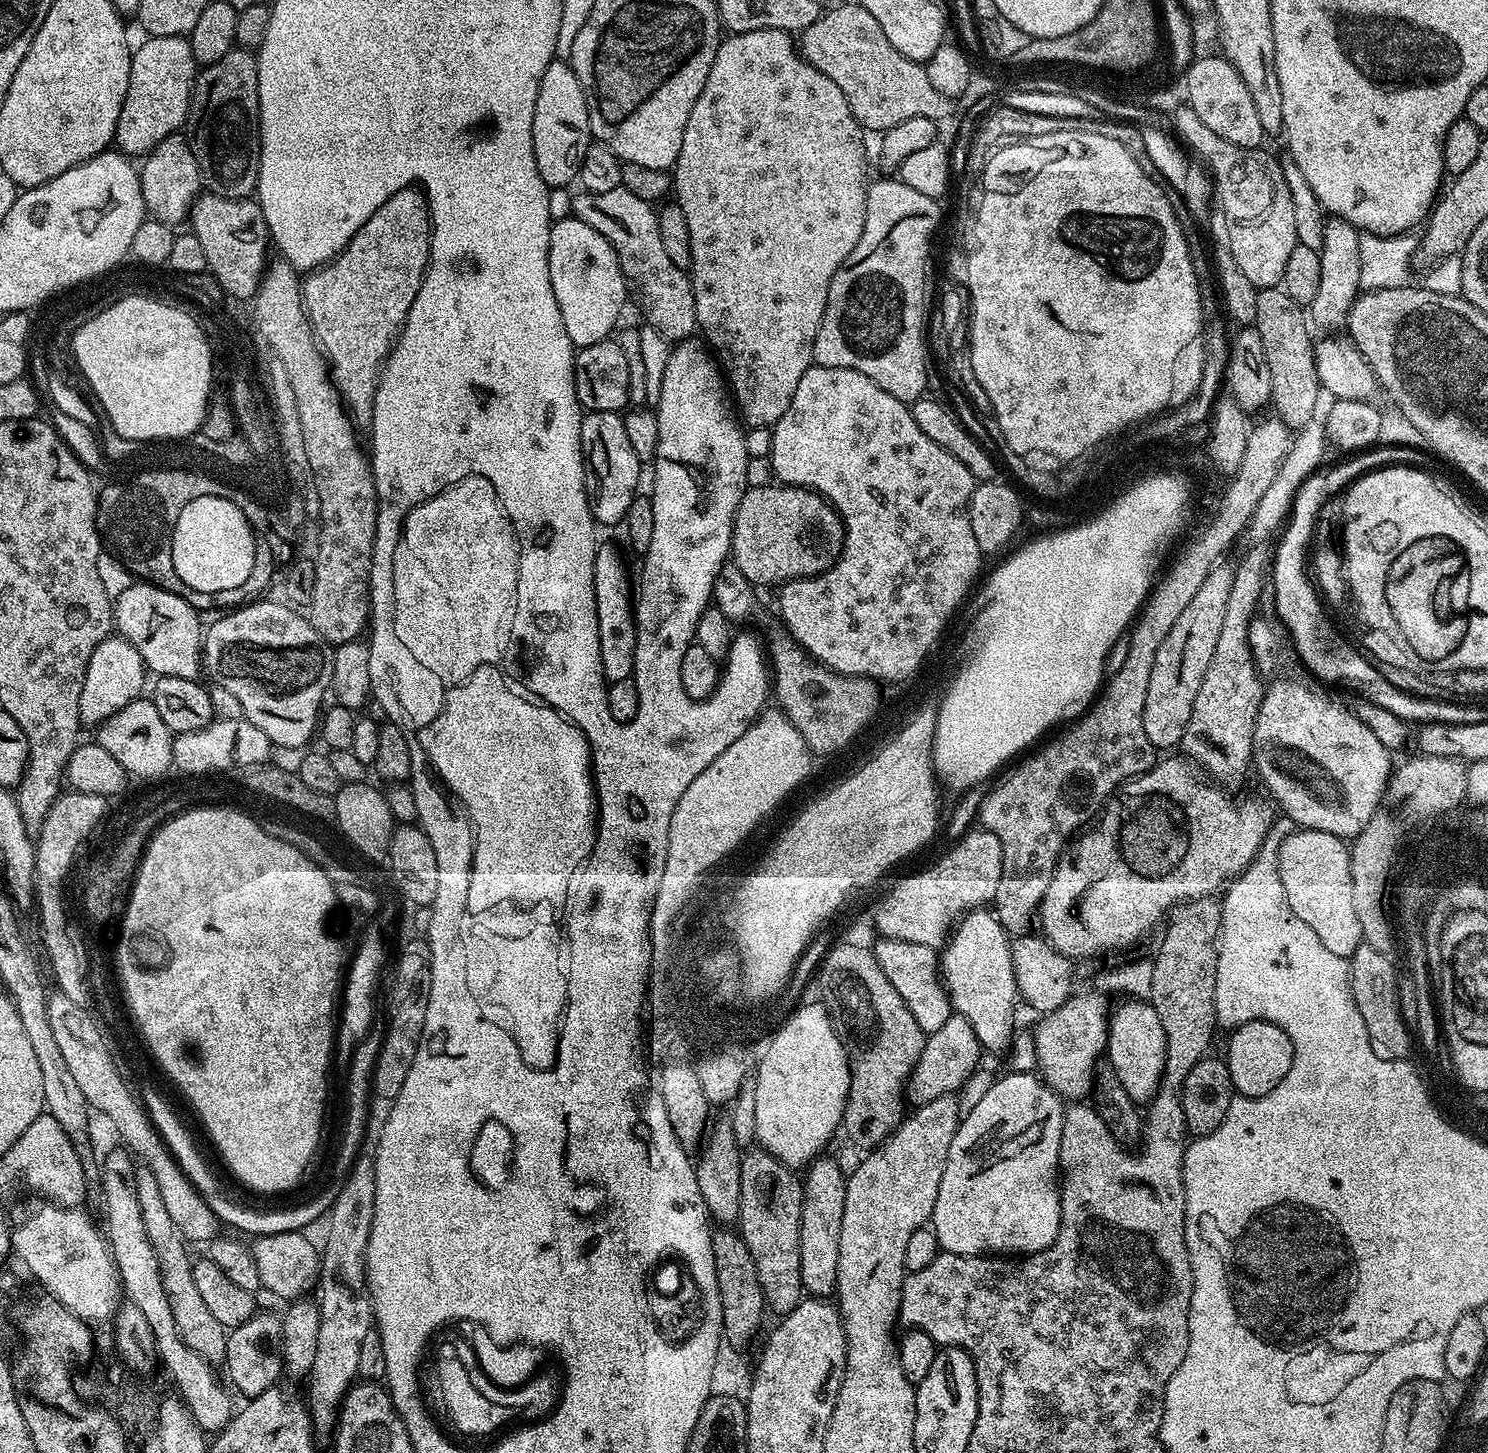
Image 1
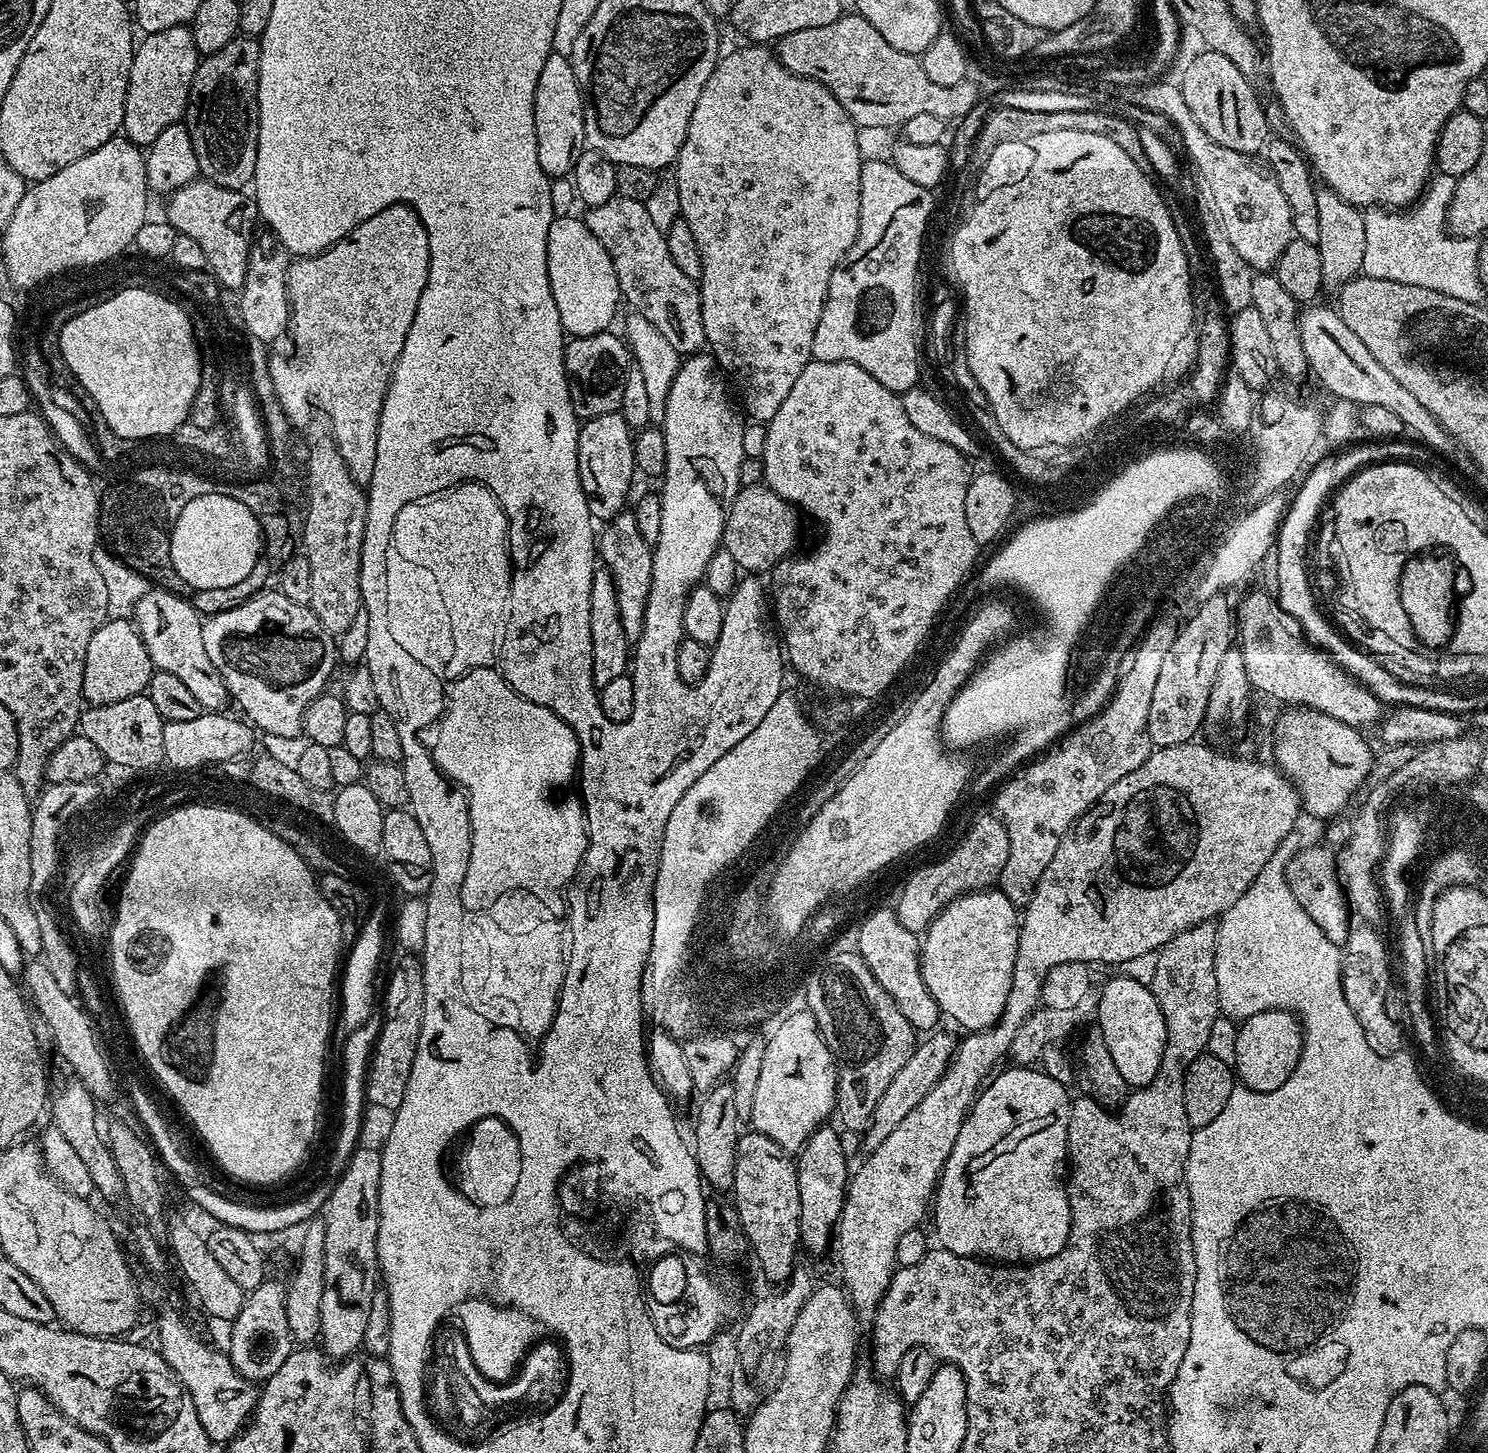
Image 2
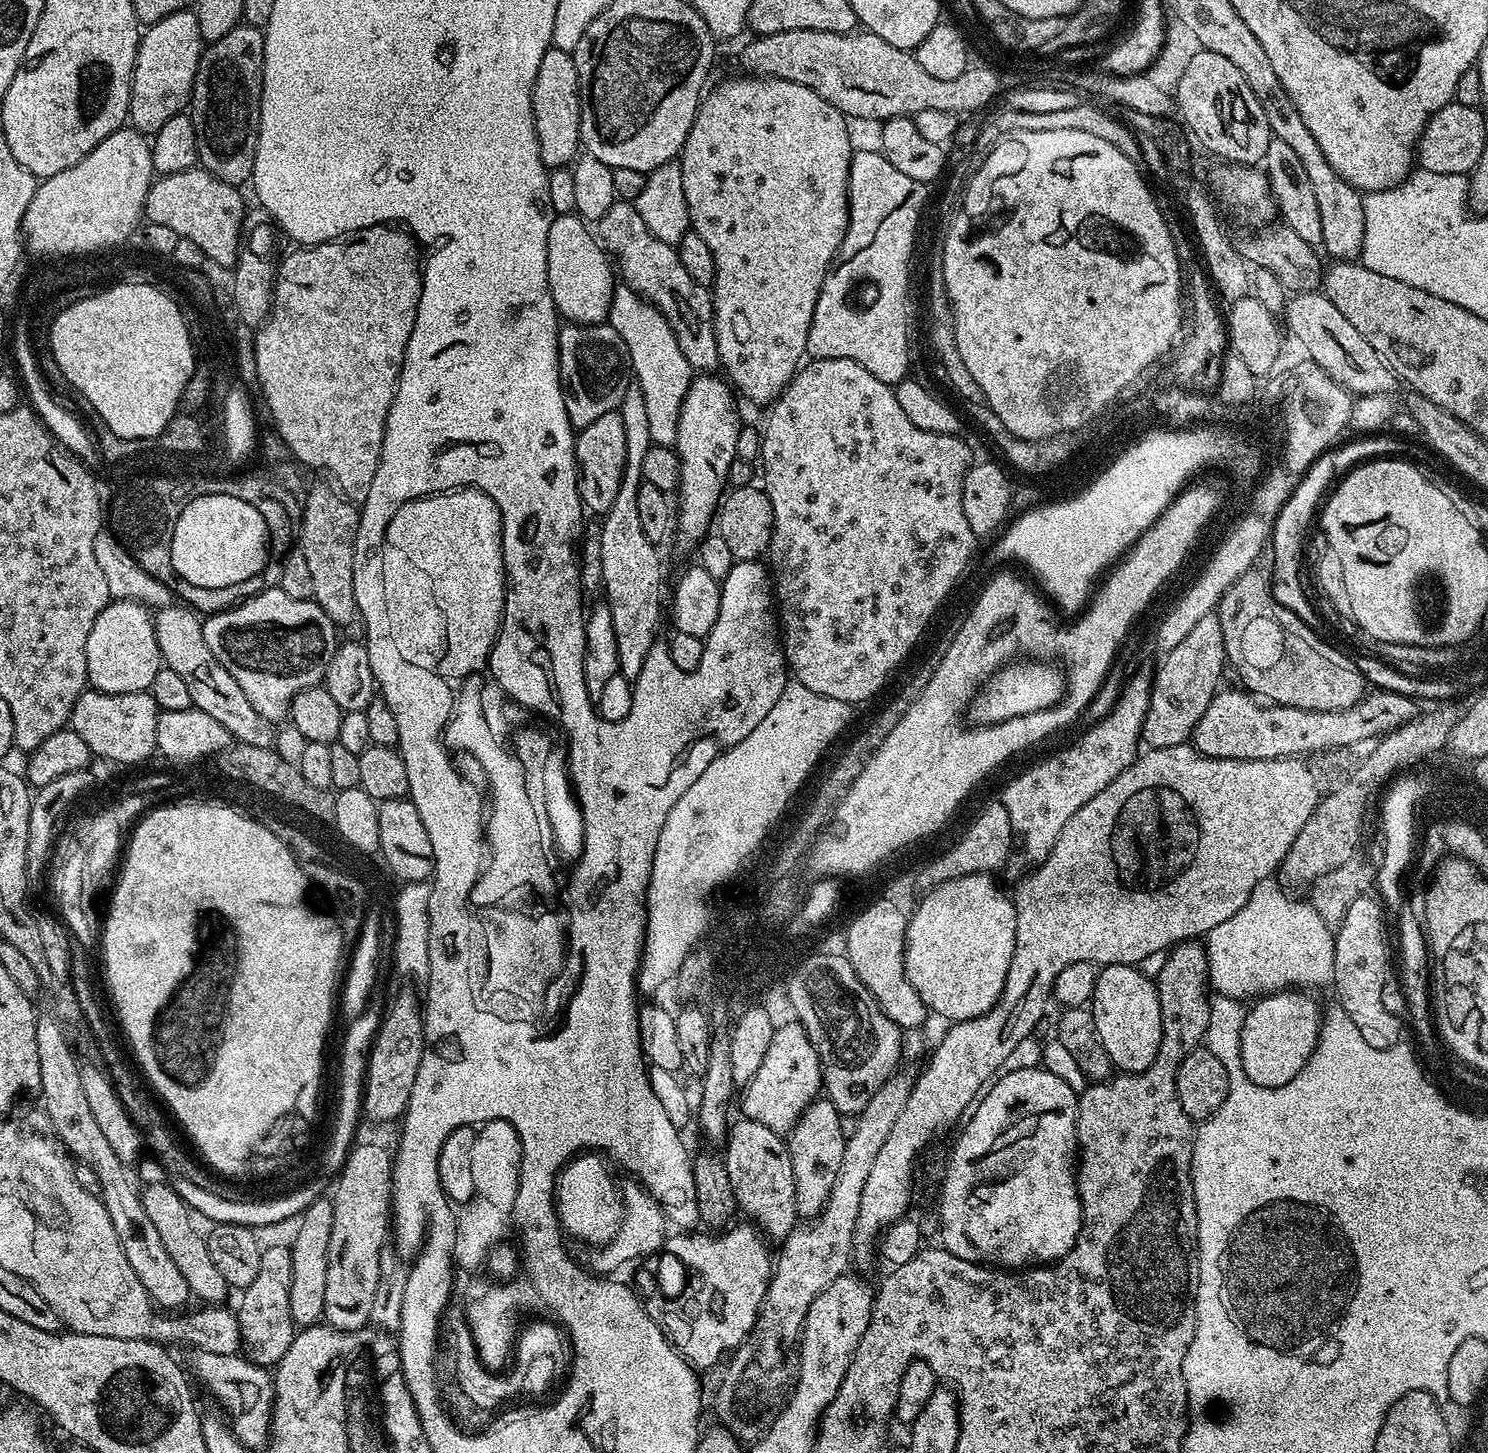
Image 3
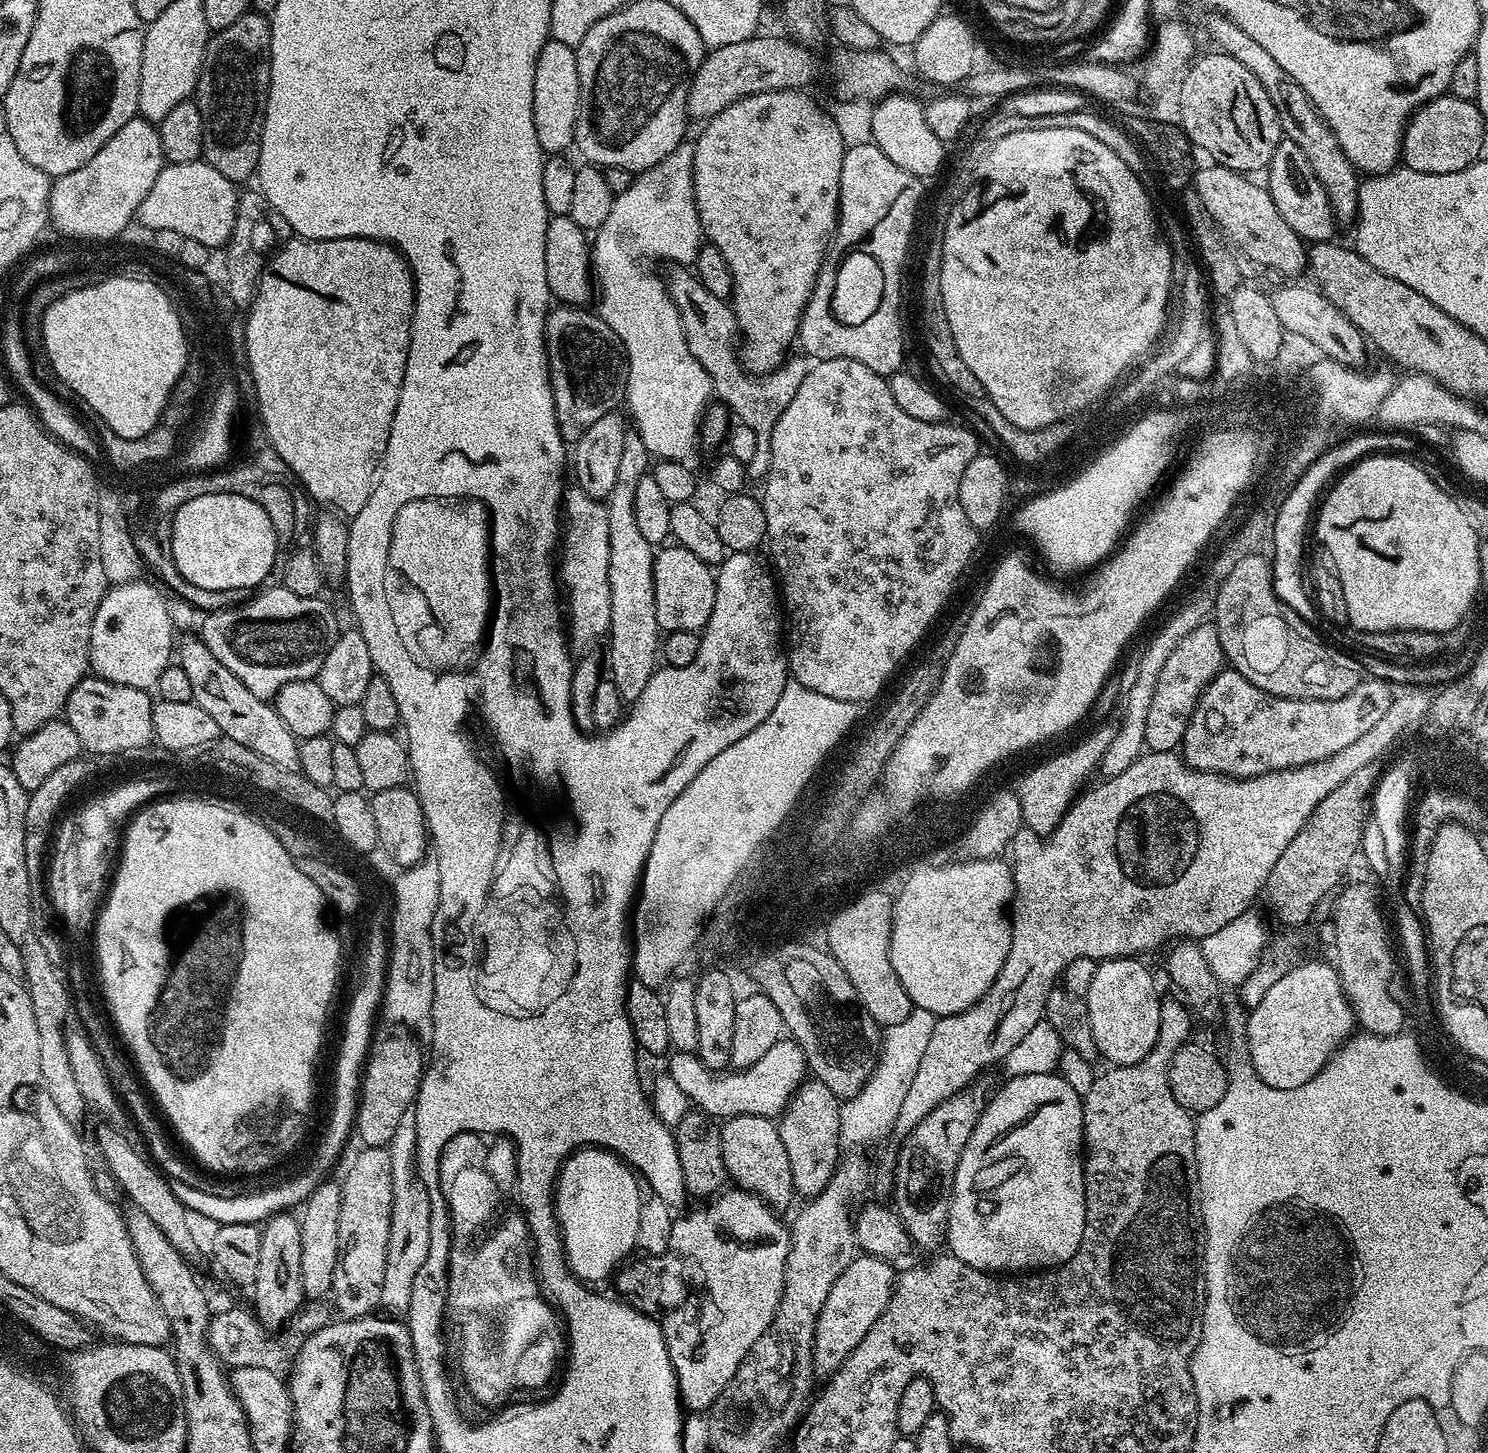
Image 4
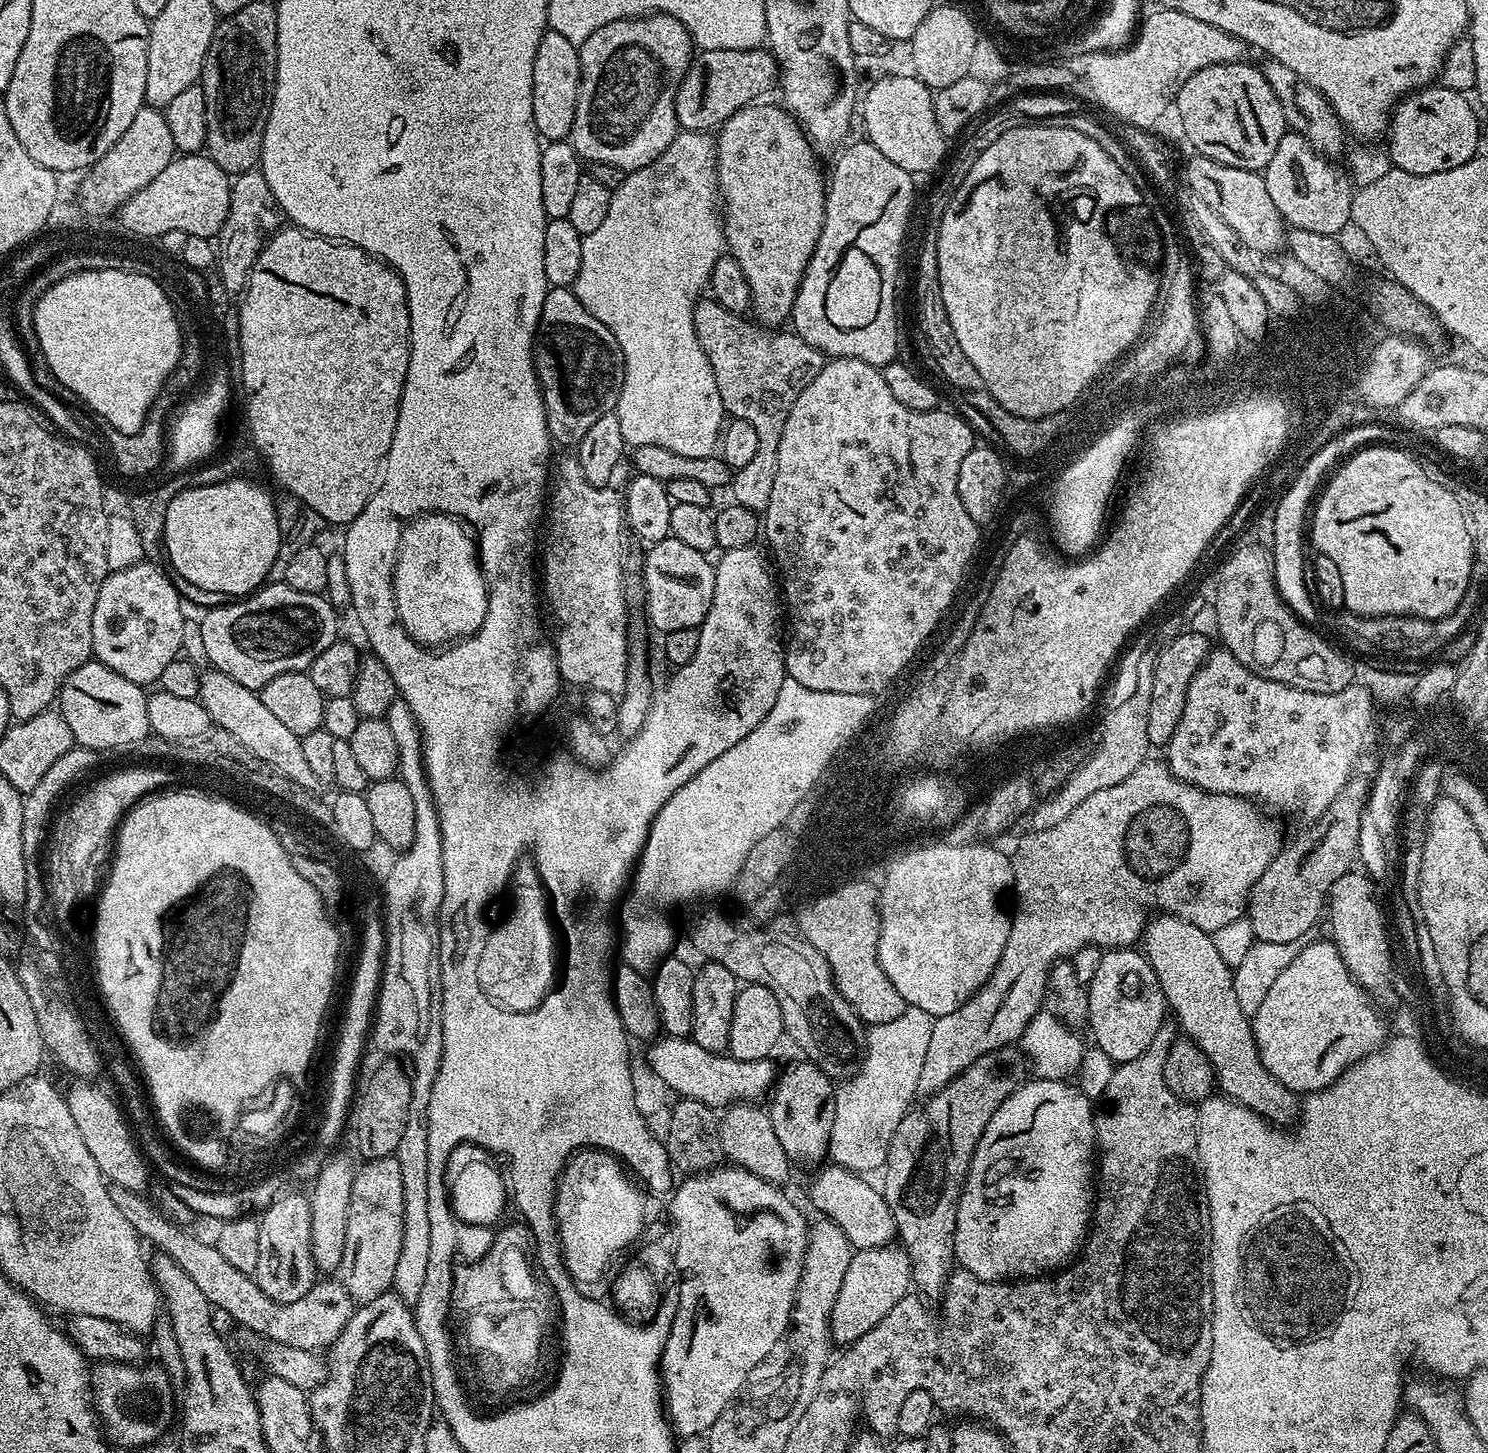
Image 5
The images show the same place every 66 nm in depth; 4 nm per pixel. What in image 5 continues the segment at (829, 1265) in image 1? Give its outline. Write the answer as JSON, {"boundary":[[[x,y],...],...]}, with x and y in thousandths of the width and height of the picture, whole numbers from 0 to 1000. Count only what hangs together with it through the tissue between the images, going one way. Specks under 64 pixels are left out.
{"boundary":[[[538,728],[536,732],[522,740],[515,765],[517,772],[520,772],[520,780],[523,780],[523,786],[526,786],[526,791],[528,791],[533,802],[550,802],[550,798],[556,796],[558,778],[560,778],[562,749],[559,741],[542,728]]]}

